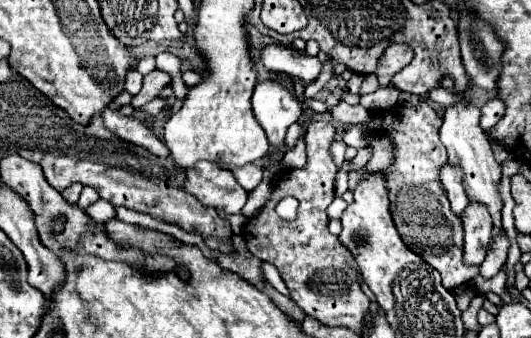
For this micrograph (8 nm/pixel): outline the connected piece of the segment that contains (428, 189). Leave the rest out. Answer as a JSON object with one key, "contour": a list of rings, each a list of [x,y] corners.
{"contour":[[[422,99],[414,107],[406,105],[394,105],[388,111],[372,113],[362,105],[348,105],[346,101],[338,103],[330,109],[330,115],[336,123],[348,123],[358,125],[366,123],[368,129],[372,129],[378,135],[386,135],[394,147],[394,161],[384,171],[388,181],[388,199],[390,199],[390,213],[394,219],[394,225],[402,237],[402,241],[418,253],[428,265],[440,271],[442,285],[452,291],[460,285],[470,283],[476,275],[476,267],[466,267],[462,263],[462,221],[450,211],[450,203],[446,197],[446,191],[440,183],[440,167],[448,163],[446,159],[446,147],[440,143],[438,129],[442,125],[442,117],[430,107],[426,99]]]}

